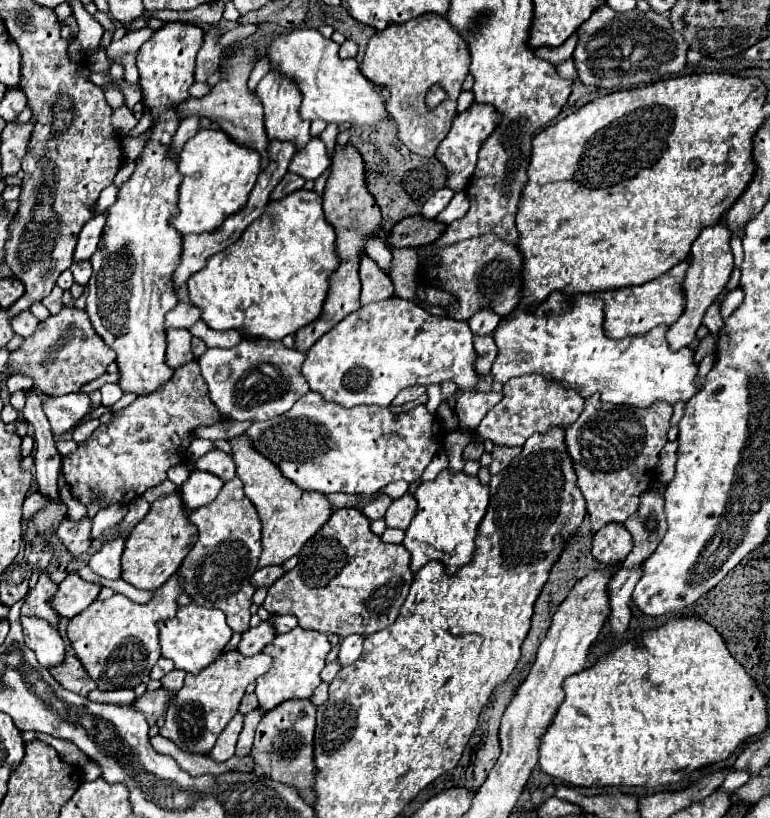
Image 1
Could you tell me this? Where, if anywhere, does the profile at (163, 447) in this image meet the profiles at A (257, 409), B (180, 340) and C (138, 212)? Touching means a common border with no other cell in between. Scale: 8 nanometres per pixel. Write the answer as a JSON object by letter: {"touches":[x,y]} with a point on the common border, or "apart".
{"A":{"touches":[207,390]},"B":{"touches":[185,363]},"C":{"touches":[159,387]}}

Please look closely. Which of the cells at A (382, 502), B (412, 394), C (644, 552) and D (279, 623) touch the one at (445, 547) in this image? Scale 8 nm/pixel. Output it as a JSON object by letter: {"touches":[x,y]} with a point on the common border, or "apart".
{"A":"apart","B":"apart","C":"apart","D":"apart"}

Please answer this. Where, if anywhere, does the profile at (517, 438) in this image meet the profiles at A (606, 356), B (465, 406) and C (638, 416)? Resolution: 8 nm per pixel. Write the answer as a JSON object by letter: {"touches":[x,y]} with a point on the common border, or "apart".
{"A":{"touches":[547,379]},"B":{"touches":[488,411]},"C":{"touches":[578,416]}}

